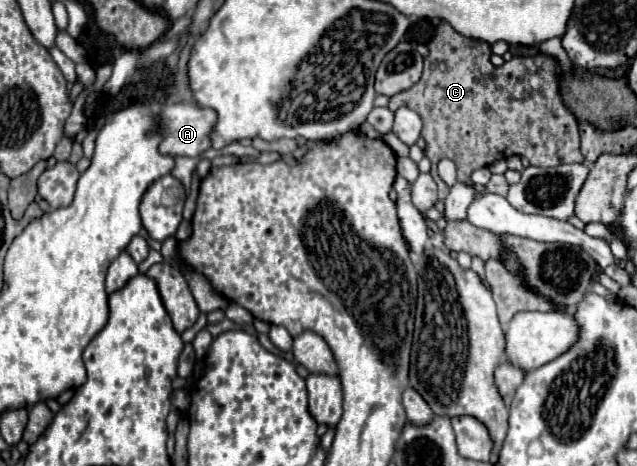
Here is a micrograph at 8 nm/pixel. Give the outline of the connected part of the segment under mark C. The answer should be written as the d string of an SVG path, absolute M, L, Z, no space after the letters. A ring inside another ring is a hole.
M442 22L436 30L436 36L428 44L428 56L424 56L424 74L422 78L404 92L398 92L390 98L388 108L398 110L402 106L412 108L420 114L424 122L422 138L428 142L426 156L432 162L432 178L438 184L438 198L444 200L448 194L446 182L438 176L438 162L442 158L450 158L456 164L458 180L470 182L470 172L476 168L490 166L496 160L510 158L512 154L526 156L532 166L558 166L564 162L582 162L580 154L580 138L578 138L578 120L574 114L564 106L560 96L560 70L558 62L548 54L536 56L514 56L512 60L504 62L502 66L494 66L490 62L492 50L488 42L480 42L474 38L466 38L458 34L448 22ZM530 80L538 80L540 84L534 88ZM540 112L540 118L532 122L532 114Z

